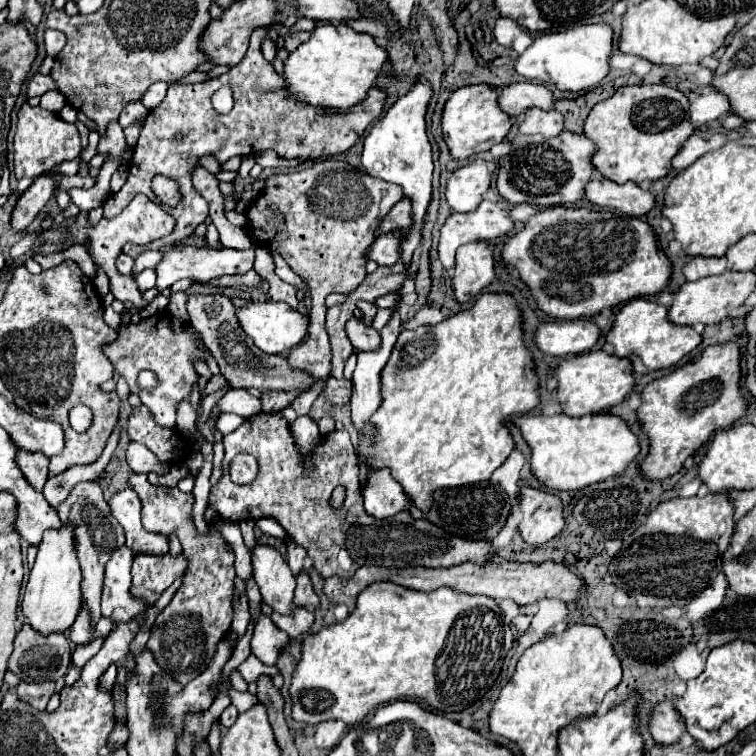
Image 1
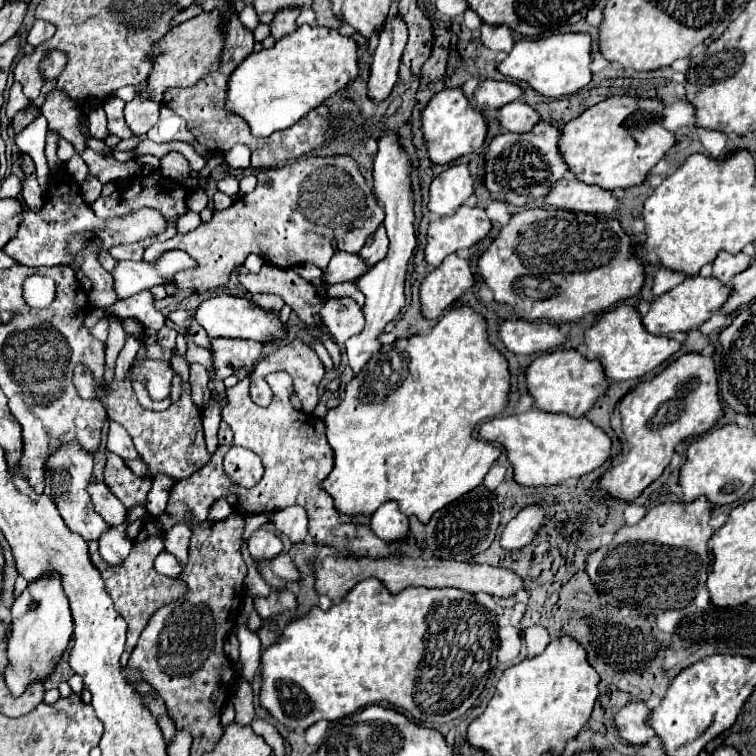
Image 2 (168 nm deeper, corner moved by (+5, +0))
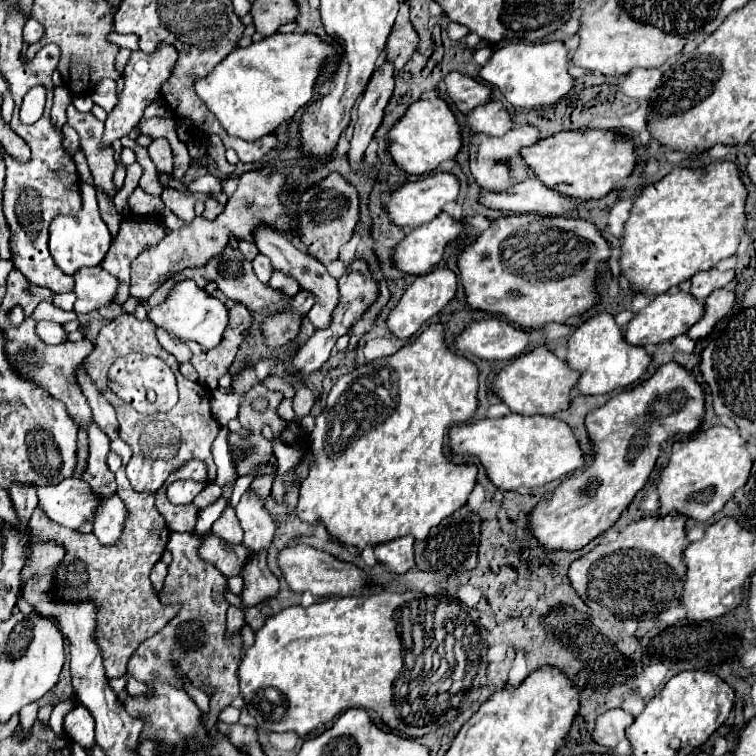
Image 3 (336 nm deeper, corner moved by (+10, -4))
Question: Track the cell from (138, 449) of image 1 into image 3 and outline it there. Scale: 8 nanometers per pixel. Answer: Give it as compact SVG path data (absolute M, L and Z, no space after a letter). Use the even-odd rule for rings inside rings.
M83 365L77 369L77 381L83 389L83 395L93 411L93 419L97 421L97 425L101 425L101 429L107 433L109 439L117 439L117 417L115 417L115 409L113 405L103 397L103 393L97 389L97 385L93 383L93 379L87 375L87 371L83 369Z

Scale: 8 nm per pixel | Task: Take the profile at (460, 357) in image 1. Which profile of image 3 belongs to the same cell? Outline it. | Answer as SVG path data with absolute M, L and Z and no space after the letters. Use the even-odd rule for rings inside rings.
M429 325L411 345L401 347L395 355L391 357L383 357L377 361L371 361L367 365L363 365L361 369L355 369L347 375L343 375L333 389L329 391L327 399L325 399L325 407L323 411L315 417L317 425L313 429L313 433L309 435L309 451L313 455L313 463L309 465L309 475L303 479L301 483L301 491L299 491L299 503L295 507L295 513L301 521L317 525L319 521L323 523L323 527L327 529L327 533L341 545L349 547L349 549L357 549L363 551L367 545L381 545L381 543L389 543L397 537L403 535L413 535L415 539L425 539L429 535L429 531L433 527L437 527L443 519L447 519L449 515L453 515L459 507L465 505L469 493L475 487L475 477L477 477L477 467L473 465L453 465L449 463L449 459L443 453L443 431L447 431L451 425L459 425L465 423L473 417L475 409L477 409L477 377L479 371L477 367L467 361L465 357L453 355L445 345L443 345L443 325ZM357 423L373 423L373 427L363 433L361 437L357 437Z

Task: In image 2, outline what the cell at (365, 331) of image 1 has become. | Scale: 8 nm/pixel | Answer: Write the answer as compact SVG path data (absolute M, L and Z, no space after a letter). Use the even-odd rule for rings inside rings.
M328 299L322 309L322 319L338 345L344 345L350 337L362 333L364 317L354 299Z

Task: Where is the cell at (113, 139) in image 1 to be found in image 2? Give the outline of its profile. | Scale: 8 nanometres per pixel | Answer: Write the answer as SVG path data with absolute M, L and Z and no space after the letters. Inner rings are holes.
M94 107L94 109L88 109L84 111L90 119L90 135L96 137L96 139L106 139L110 133L106 129L106 113L102 107Z

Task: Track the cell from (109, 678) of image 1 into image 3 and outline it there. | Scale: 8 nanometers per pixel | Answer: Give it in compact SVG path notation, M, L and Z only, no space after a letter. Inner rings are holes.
M75 705L63 719L65 725L65 733L69 739L73 739L75 743L79 743L83 749L91 747L91 743L95 741L93 737L93 729L95 729L95 721L91 717L91 713L83 707L83 705Z

